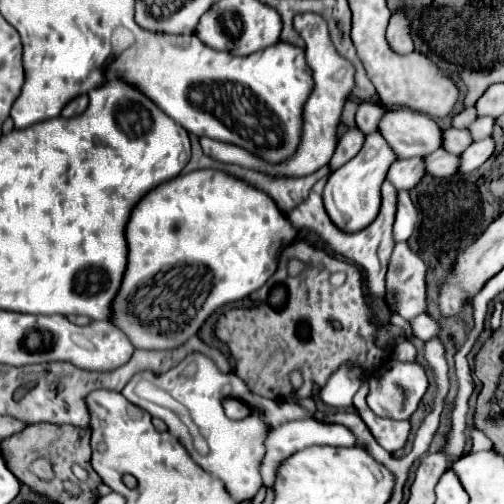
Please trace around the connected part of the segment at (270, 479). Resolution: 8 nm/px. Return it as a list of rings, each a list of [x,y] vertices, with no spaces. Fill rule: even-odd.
[[[305,420],[305,422],[289,422],[285,426],[271,428],[267,434],[265,446],[267,446],[267,454],[263,458],[261,476],[263,476],[263,482],[267,486],[267,496],[273,500],[273,496],[275,496],[273,484],[277,480],[277,472],[279,472],[279,466],[283,464],[283,460],[287,460],[295,452],[311,448],[311,446],[357,446],[357,440],[355,440],[355,434],[351,430],[345,430],[345,426],[325,424],[319,420]]]

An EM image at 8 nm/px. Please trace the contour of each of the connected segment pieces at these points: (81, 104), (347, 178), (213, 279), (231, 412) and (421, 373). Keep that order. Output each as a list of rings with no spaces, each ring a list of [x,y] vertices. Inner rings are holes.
[[[79,94],[77,98],[73,98],[65,108],[63,108],[63,112],[61,112],[61,116],[65,116],[65,118],[71,118],[71,116],[77,116],[77,114],[81,114],[85,108],[87,108],[87,94]]]
[[[375,130],[373,134],[367,134],[365,146],[361,148],[361,152],[347,164],[343,164],[339,170],[335,170],[325,186],[323,198],[325,198],[325,210],[329,218],[333,218],[333,222],[341,226],[343,230],[365,228],[379,214],[381,184],[385,182],[387,172],[395,160],[397,160],[397,154],[381,136],[379,130]]]
[[[197,170],[197,172],[181,174],[173,180],[169,180],[165,184],[157,186],[157,190],[149,192],[145,198],[141,198],[141,204],[137,204],[137,210],[133,210],[133,214],[129,218],[129,228],[125,230],[125,236],[129,242],[129,270],[125,274],[125,284],[121,286],[121,296],[117,296],[117,302],[113,302],[113,308],[115,308],[113,324],[129,336],[129,340],[133,342],[135,348],[169,350],[169,348],[177,348],[185,340],[189,340],[201,328],[201,324],[209,318],[209,314],[215,312],[217,308],[221,308],[223,304],[237,302],[237,300],[247,298],[249,294],[257,292],[277,272],[279,256],[287,246],[291,246],[295,242],[297,230],[293,228],[289,218],[279,210],[277,202],[273,202],[273,198],[269,194],[265,194],[263,190],[259,190],[227,172],[221,172],[221,170]]]
[[[235,398],[223,400],[223,408],[231,420],[243,420],[247,416],[247,404],[241,400],[235,400]]]
[[[393,360],[387,370],[383,370],[379,376],[373,378],[373,382],[369,386],[367,404],[381,418],[409,420],[411,414],[417,410],[423,394],[427,392],[427,386],[429,386],[429,382],[427,382],[427,372],[425,372],[423,364],[419,364],[417,360],[413,360],[413,362]]]

